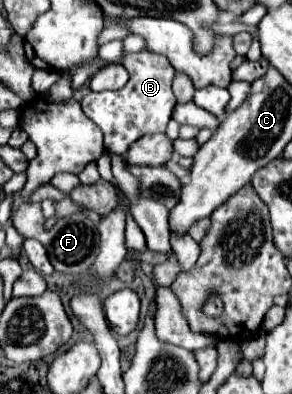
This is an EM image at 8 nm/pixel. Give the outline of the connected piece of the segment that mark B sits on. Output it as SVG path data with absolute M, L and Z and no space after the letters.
M139 51L127 53L129 65L129 83L119 91L101 91L87 93L81 101L87 117L103 131L105 147L113 153L127 153L133 141L141 139L147 133L165 131L167 121L171 119L175 107L175 95L171 91L171 81L175 69L165 61L165 57L157 57L157 53Z

